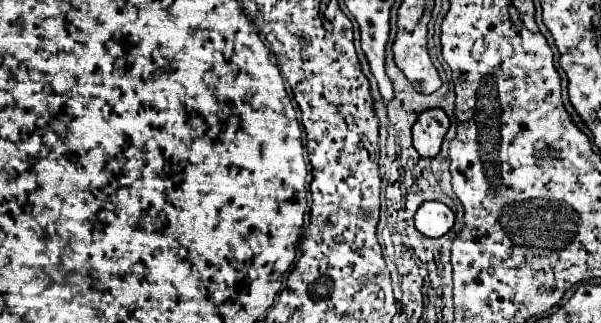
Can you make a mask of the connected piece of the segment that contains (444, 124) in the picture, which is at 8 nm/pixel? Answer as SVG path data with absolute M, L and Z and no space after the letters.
M441 108L425 110L413 124L415 150L425 158L435 158L441 150L447 130L449 130L449 118Z

